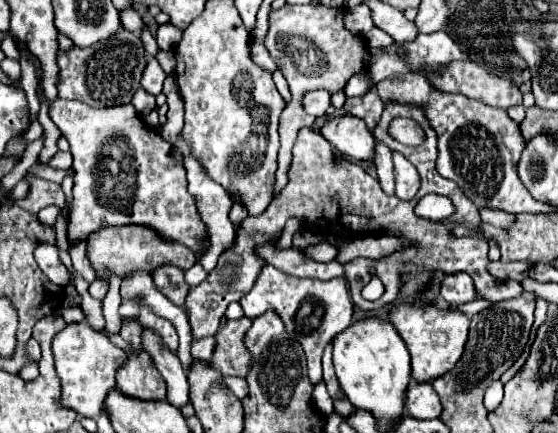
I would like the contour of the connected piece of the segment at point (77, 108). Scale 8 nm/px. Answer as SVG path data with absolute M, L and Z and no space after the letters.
M39 94L39 100L49 106L51 120L59 126L63 138L71 144L75 186L73 186L73 202L67 224L69 246L77 246L77 242L85 240L93 230L105 226L123 226L123 224L151 226L163 238L181 242L195 252L199 250L201 244L205 244L205 248L209 246L205 224L201 222L195 210L193 196L187 192L185 168L175 164L173 160L173 146L167 140L163 140L157 130L153 130L143 122L131 104L113 108L93 108L73 100L61 100L61 98L49 100L45 94Z

